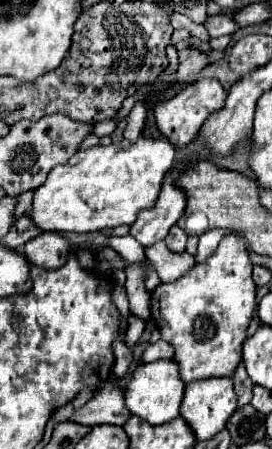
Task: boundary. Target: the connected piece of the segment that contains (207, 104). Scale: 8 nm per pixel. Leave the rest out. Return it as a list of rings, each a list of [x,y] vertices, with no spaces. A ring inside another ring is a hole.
[[[201,79],[193,85],[187,85],[173,99],[169,99],[165,103],[157,103],[153,113],[155,113],[155,119],[157,119],[159,131],[169,139],[169,143],[173,147],[185,147],[185,145],[189,145],[191,141],[197,139],[207,117],[211,113],[223,109],[223,105],[225,105],[225,89],[221,87],[221,83],[215,81],[215,79]]]

